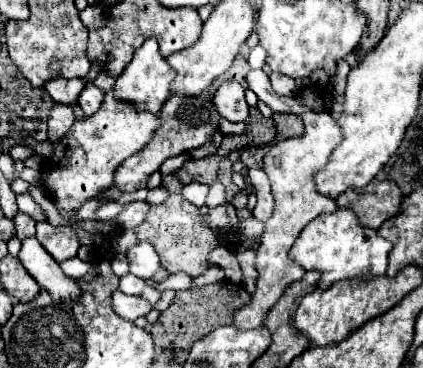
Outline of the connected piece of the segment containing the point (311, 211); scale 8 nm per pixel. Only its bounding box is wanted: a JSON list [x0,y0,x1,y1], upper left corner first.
[234,70,344,330]

